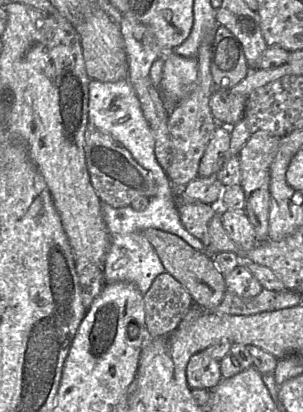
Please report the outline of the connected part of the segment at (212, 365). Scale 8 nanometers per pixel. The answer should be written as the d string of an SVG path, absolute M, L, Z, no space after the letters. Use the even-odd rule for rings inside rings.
M206 350L195 353L187 363L186 380L191 389L214 389L222 380L220 362Z

